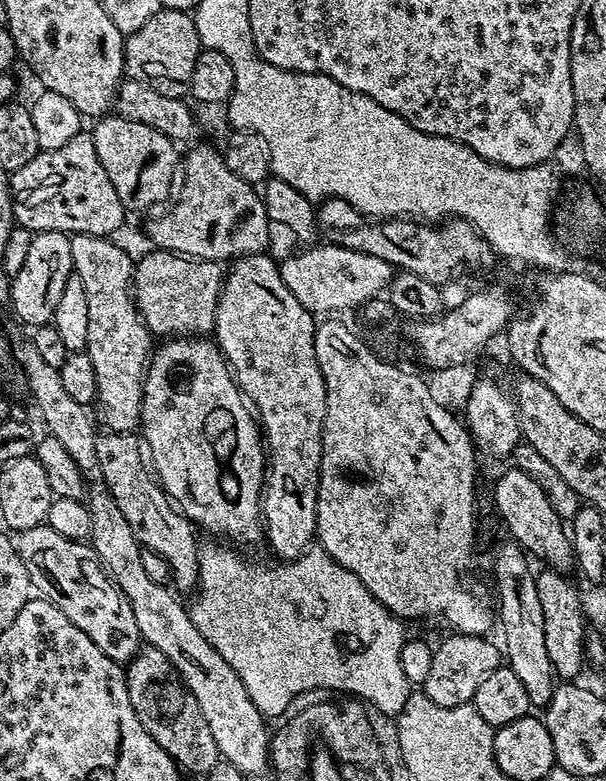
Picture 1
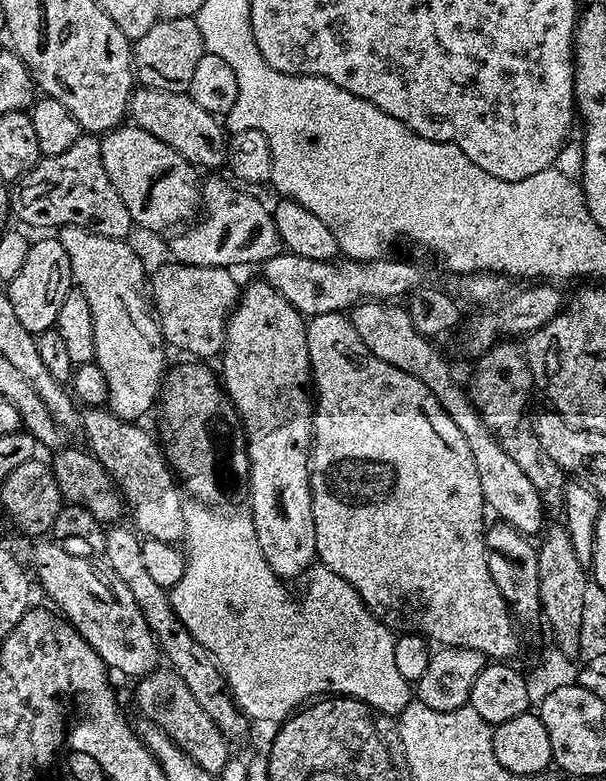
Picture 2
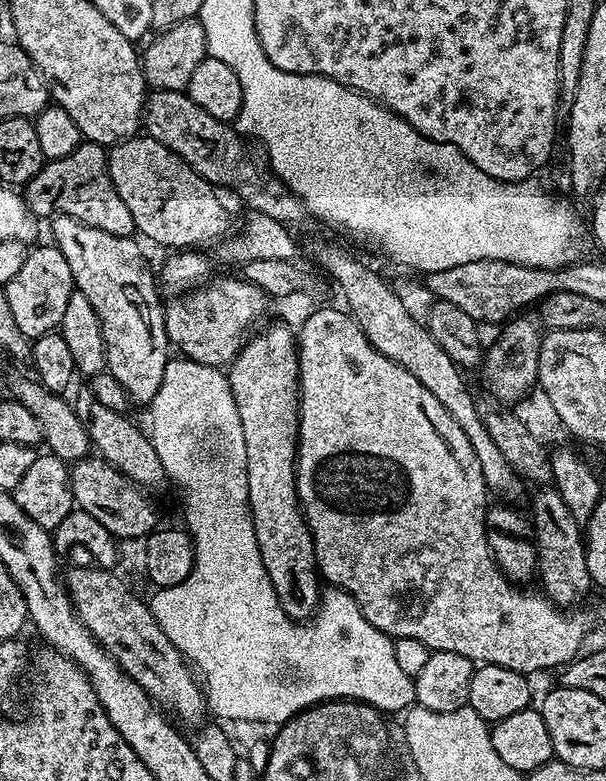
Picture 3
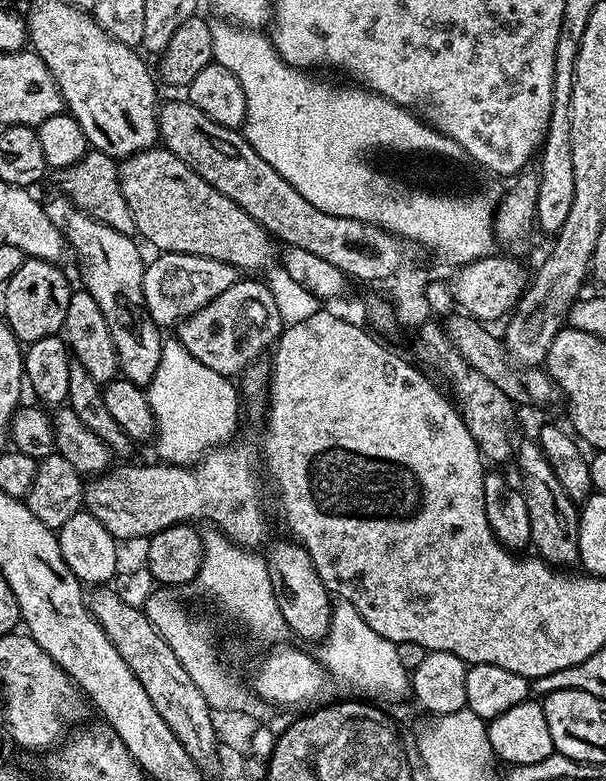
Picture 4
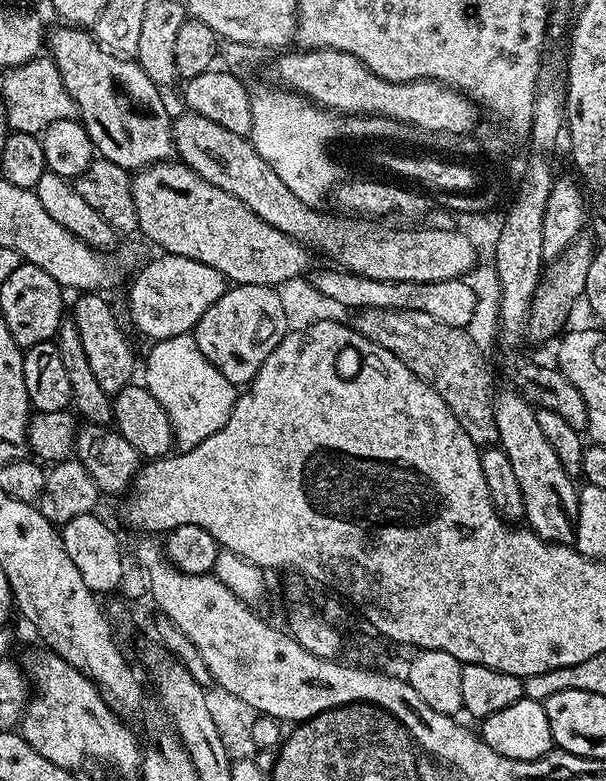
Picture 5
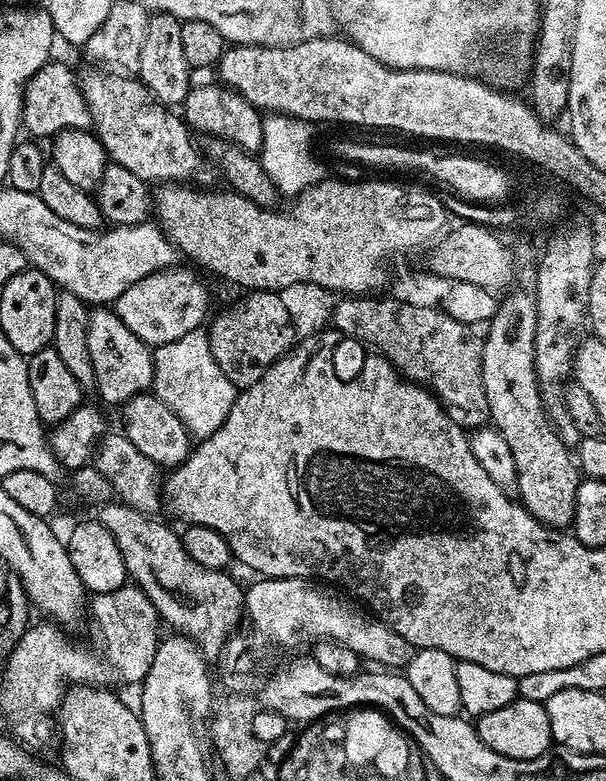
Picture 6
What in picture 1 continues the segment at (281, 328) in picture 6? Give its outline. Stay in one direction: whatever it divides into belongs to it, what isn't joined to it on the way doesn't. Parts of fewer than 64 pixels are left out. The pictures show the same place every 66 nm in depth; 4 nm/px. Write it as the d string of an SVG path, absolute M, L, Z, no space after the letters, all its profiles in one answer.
M155 250L135 261L132 288L136 309L156 338L200 338L216 326L216 303L226 268L218 260L197 260L176 252Z

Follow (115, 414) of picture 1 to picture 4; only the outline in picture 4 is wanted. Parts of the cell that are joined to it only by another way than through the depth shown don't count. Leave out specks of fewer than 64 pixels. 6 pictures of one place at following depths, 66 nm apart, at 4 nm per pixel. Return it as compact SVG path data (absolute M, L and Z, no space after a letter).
M55 194L43 201L46 218L58 226L68 243L71 255L80 263L80 276L84 279L83 291L98 302L106 326L110 326L110 338L114 338L114 350L118 354L120 372L124 379L147 386L158 370L158 358L162 358L165 337L162 328L152 321L143 298L143 274L145 258L140 257L140 248L129 233L119 232L98 222L83 212L73 200L63 194Z

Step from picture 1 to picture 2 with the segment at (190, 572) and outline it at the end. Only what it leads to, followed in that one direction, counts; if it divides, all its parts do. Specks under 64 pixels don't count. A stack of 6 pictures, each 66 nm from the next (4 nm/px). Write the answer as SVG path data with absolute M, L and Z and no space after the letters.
M104 406L85 407L80 417L80 428L88 439L87 451L102 462L106 474L115 482L130 516L132 512L135 531L149 540L179 545L186 530L186 518L182 518L185 497L163 447L144 426L140 422L122 420Z

